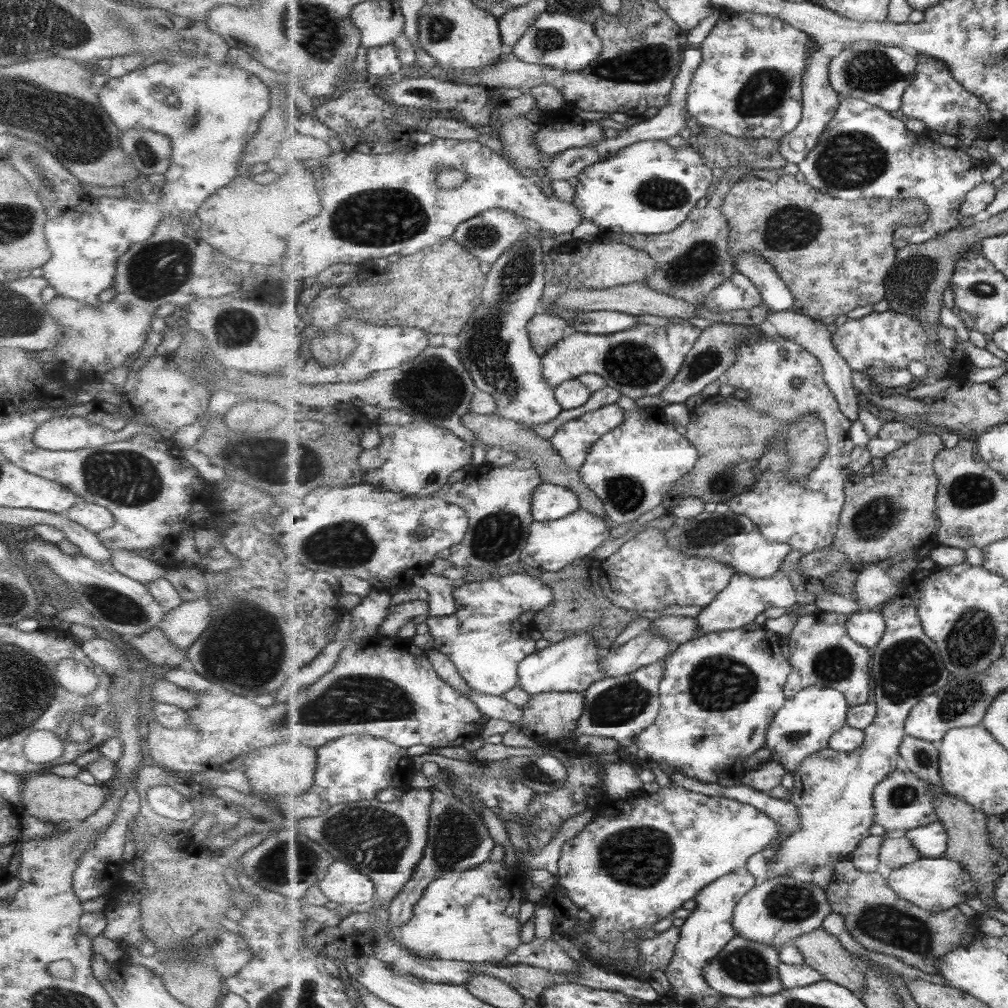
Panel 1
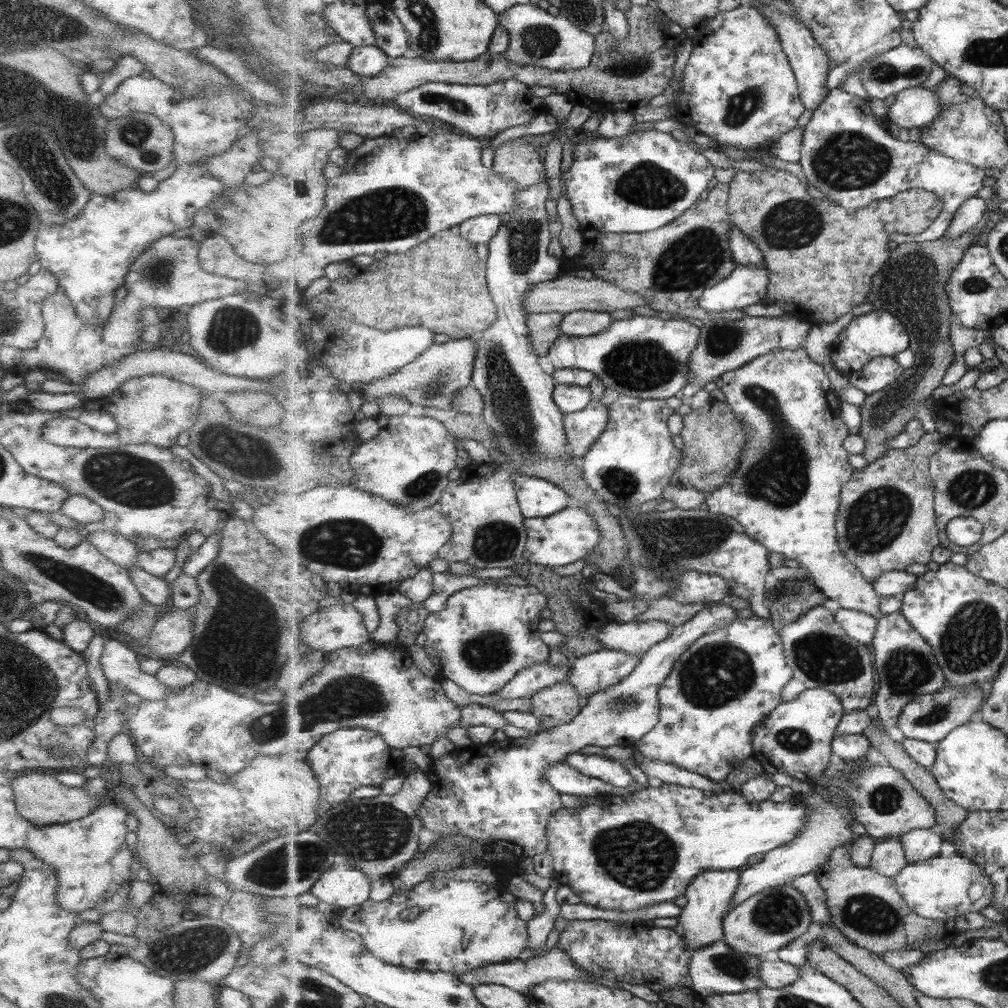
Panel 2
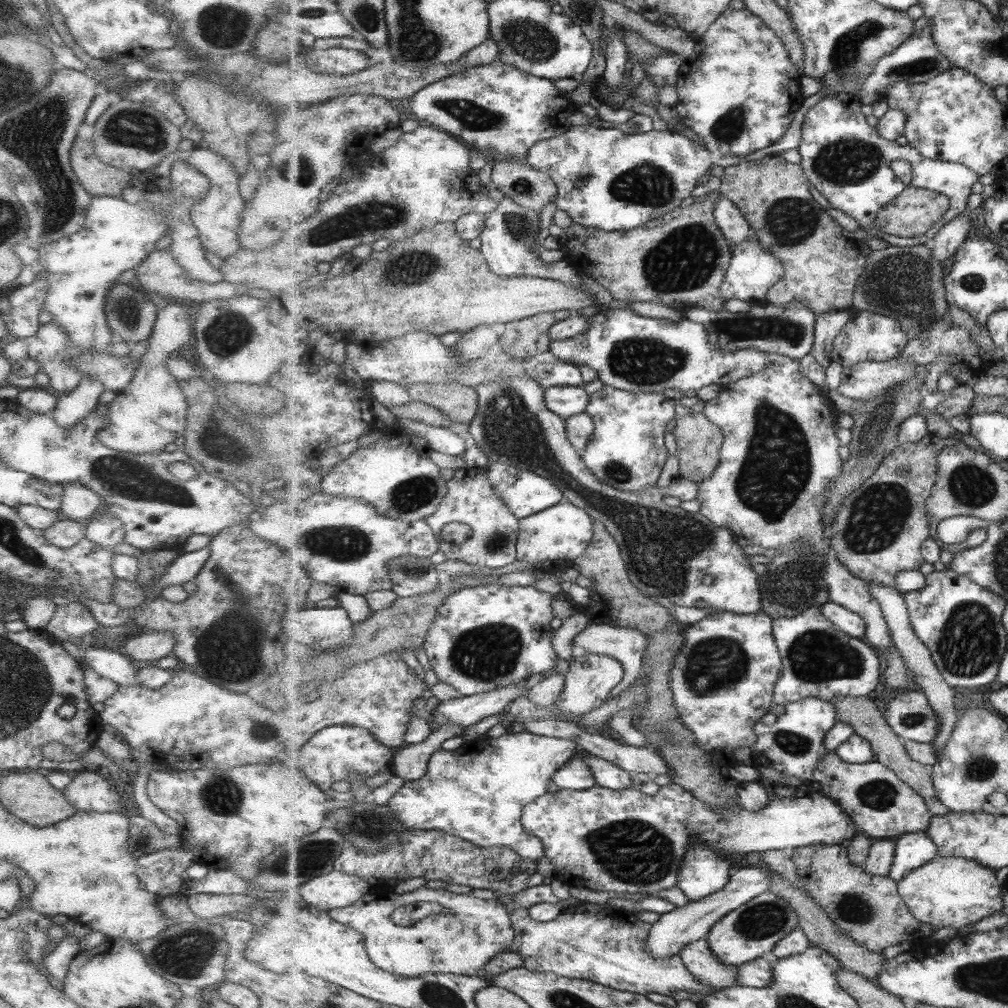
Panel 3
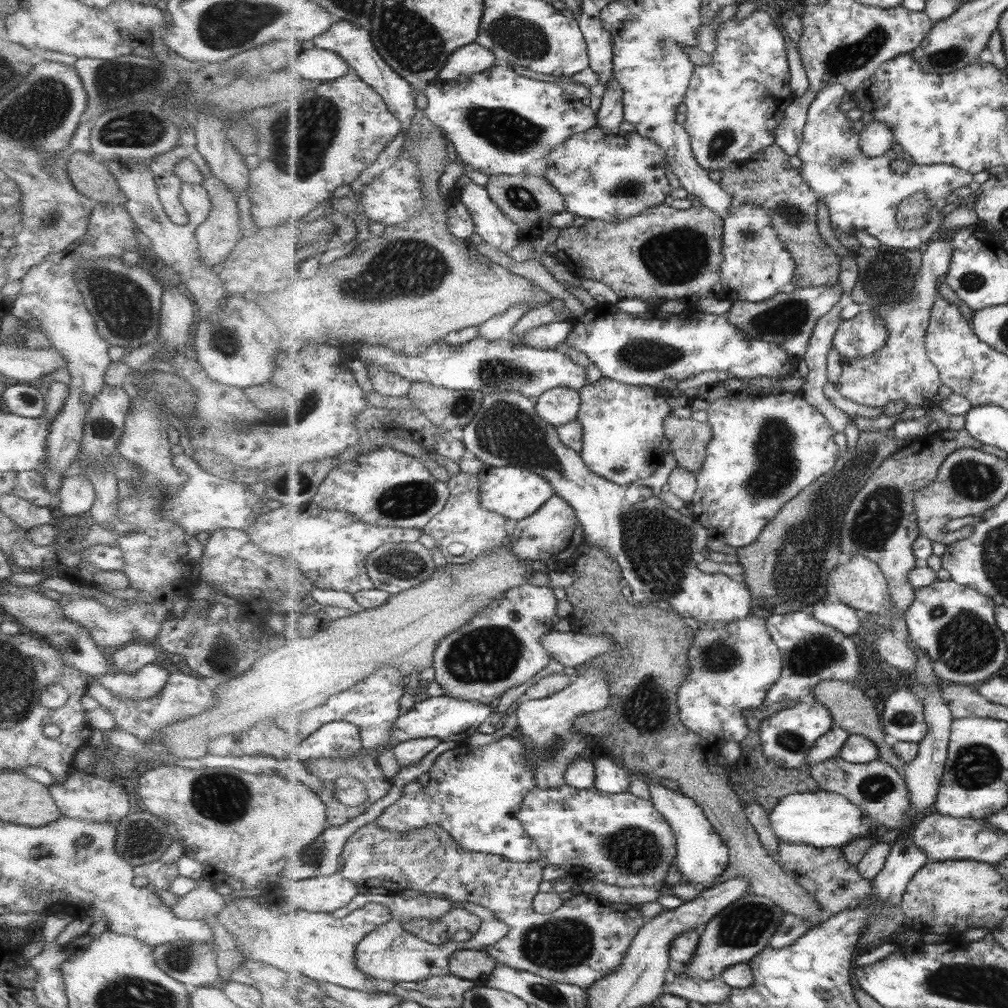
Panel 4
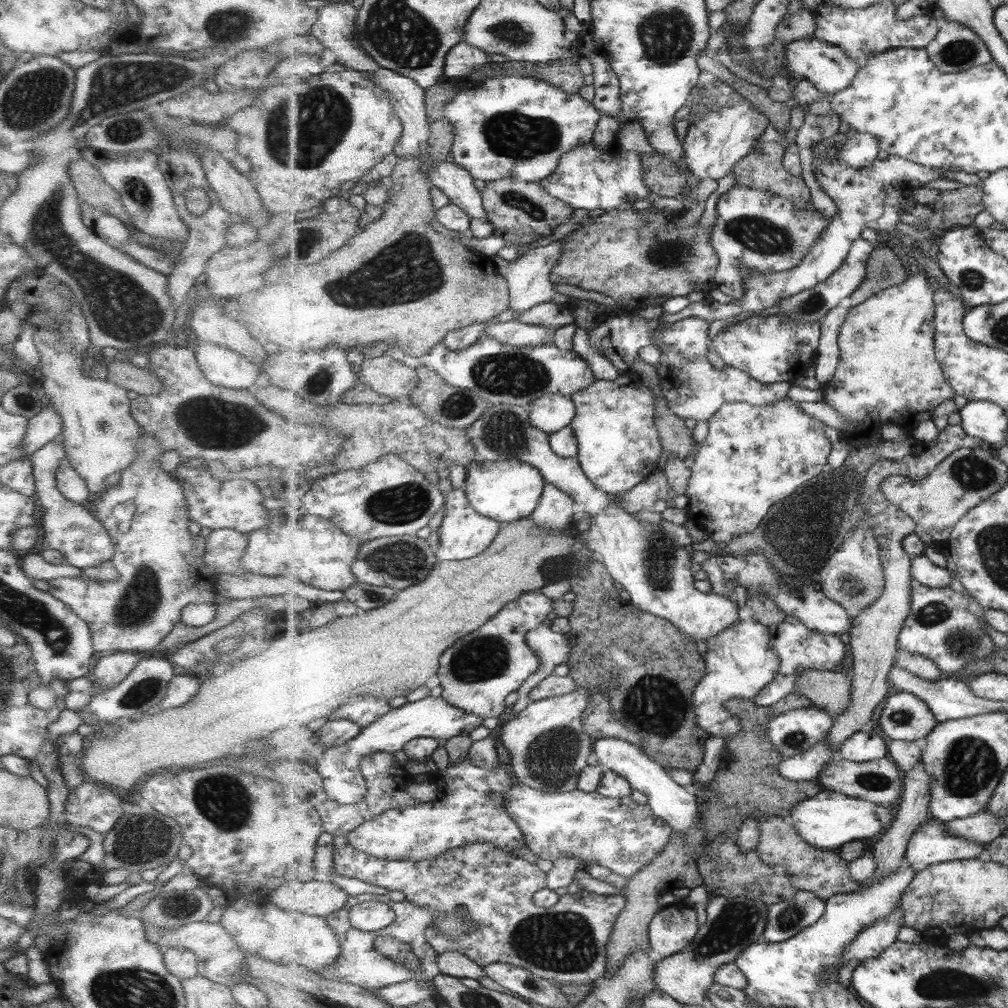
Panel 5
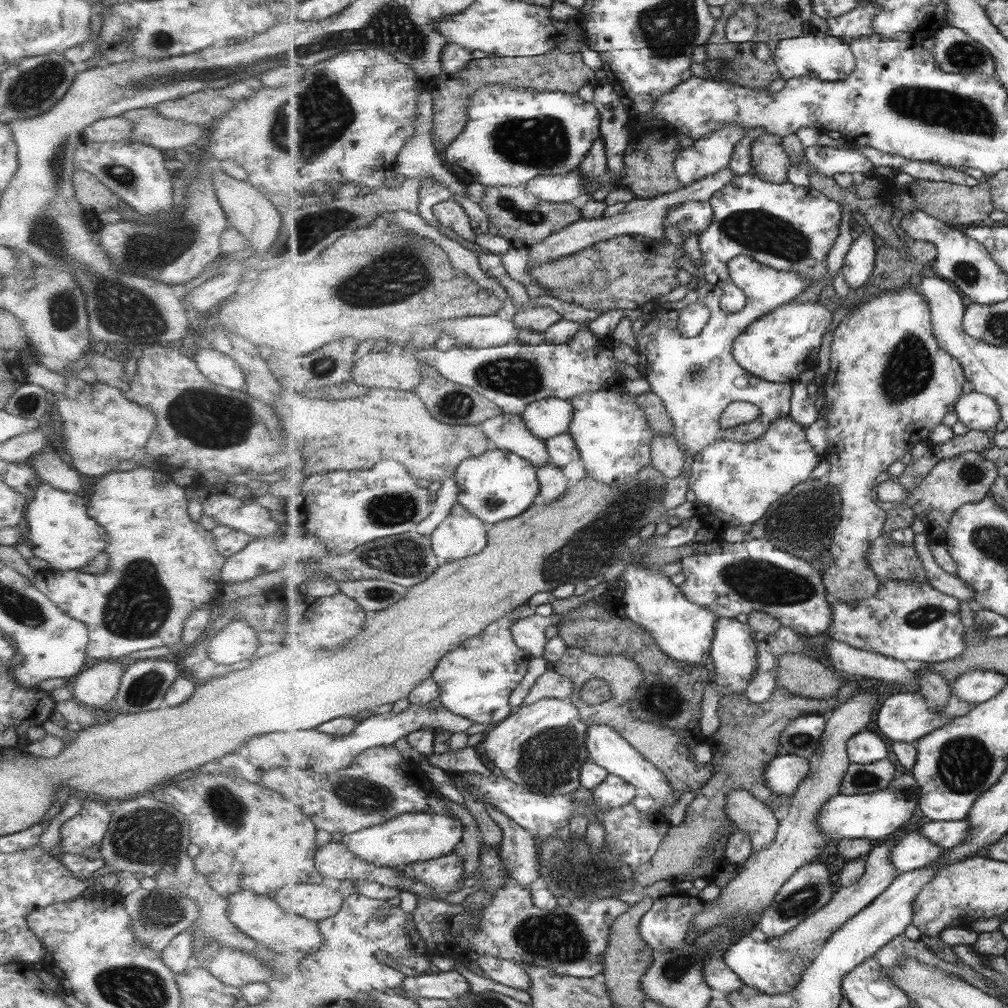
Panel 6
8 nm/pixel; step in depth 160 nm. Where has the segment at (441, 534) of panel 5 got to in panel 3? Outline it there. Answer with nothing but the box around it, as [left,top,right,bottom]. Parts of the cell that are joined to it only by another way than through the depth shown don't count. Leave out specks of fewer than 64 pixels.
[427,468,520,569]

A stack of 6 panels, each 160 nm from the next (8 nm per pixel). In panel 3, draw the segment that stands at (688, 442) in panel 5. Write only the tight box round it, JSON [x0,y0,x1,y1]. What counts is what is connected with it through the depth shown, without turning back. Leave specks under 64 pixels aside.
[672,412,724,483]

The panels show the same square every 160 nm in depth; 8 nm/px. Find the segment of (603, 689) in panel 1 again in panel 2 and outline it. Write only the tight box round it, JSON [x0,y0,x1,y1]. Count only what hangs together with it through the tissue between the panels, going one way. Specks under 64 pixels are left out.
[418,603,737,857]

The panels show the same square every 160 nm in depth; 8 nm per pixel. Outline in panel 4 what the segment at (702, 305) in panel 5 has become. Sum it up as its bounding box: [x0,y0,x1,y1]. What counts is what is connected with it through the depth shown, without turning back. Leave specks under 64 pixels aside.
[798,81,976,250]

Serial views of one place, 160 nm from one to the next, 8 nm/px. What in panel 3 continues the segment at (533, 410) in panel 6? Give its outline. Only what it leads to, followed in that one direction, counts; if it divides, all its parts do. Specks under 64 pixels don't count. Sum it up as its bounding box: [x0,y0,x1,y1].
[545,387,591,418]

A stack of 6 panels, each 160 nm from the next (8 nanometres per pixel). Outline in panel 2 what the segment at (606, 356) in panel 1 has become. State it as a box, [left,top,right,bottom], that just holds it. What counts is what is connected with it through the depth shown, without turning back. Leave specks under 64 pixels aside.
[548,315,701,399]

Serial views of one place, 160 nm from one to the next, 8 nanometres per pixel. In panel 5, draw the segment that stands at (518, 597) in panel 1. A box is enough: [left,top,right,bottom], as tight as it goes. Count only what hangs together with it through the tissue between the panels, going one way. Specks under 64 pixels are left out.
[437,590,555,719]

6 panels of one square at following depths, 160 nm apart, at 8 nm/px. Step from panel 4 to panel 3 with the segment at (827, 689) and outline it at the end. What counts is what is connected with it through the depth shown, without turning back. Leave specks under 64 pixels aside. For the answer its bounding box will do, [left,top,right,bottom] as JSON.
[832,695,952,816]

